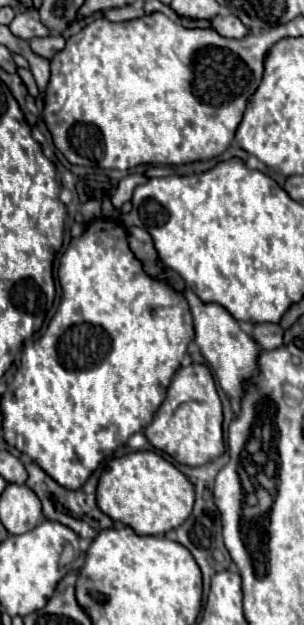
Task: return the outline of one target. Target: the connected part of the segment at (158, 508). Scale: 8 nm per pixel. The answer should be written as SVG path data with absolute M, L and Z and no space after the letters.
M152 451L126 453L112 459L98 479L96 503L112 521L130 525L138 535L164 535L186 521L194 505L192 483L164 457Z

